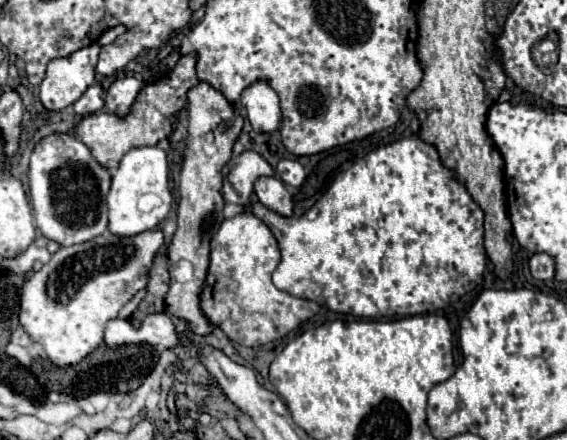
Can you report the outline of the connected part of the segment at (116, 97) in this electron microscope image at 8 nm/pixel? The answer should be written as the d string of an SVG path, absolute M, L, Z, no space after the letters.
M120 78L116 80L106 94L106 110L118 118L126 118L130 108L134 106L138 94L142 92L144 82L136 78Z

